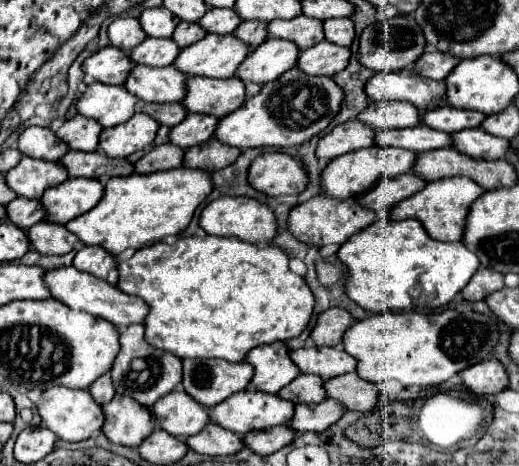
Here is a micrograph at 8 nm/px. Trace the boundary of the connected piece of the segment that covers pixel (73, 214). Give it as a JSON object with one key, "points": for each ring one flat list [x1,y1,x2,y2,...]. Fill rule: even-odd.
{"points":[[68,178,66,182,48,188,42,196,46,208,46,220,66,224,84,212,92,210,104,196,100,180,92,178]]}

